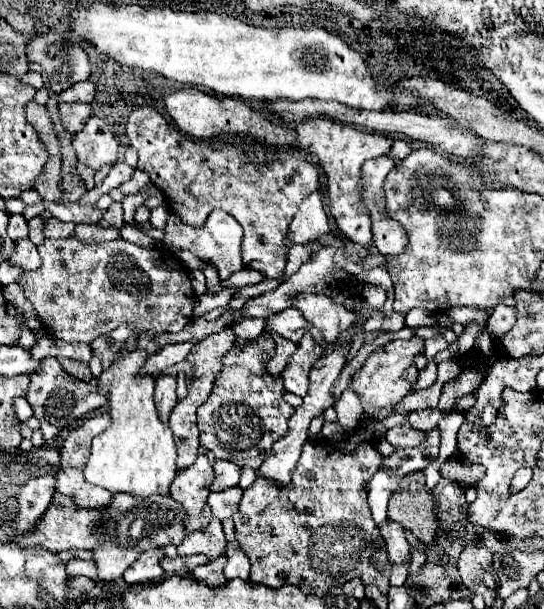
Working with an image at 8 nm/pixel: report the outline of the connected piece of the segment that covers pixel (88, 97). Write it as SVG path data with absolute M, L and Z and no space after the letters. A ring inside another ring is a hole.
M83 81L77 83L73 87L69 87L67 91L59 93L59 103L91 103L95 99L95 85L91 81Z

